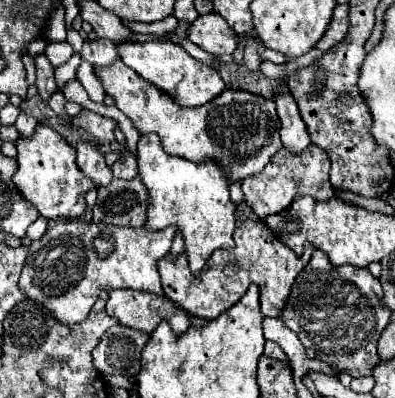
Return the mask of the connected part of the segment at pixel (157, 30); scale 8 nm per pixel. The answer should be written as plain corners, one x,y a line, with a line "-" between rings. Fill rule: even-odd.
170,16
158,24
126,24
126,26
130,26
130,30
138,32
138,34
152,34
152,36
164,38
166,34
170,34
178,28
178,20
174,16

